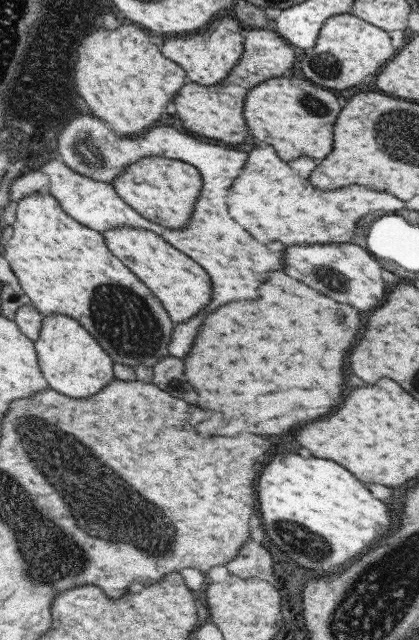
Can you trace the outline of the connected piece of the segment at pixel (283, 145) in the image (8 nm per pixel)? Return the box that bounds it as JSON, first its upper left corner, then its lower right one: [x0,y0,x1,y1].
[242,76,342,161]

